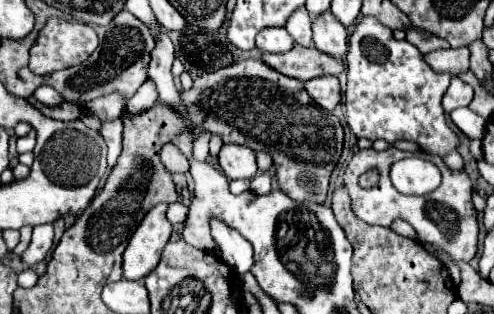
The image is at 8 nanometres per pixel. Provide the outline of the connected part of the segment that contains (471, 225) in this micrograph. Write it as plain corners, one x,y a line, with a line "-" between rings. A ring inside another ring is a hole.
388,146
386,150
378,152
374,148
366,148
366,150
358,150
354,154
354,158
350,160
350,164
344,172
344,186
350,194
354,214
360,220
364,220
366,224
390,228
390,224
396,218
400,218
400,220
406,220
416,230
420,242
428,242
428,244
444,250
452,260
450,264
446,264
450,278
454,280
456,286
460,284
460,270
454,262
458,262
458,260
470,262
476,256
476,242
478,242
478,220
476,220
476,208
472,204
472,180
466,170
450,170
442,162
440,156
432,156
422,150
404,152
404,150
398,150
396,146
-
408,156
420,156
420,158
426,158
426,160
442,166
440,188
436,188
432,194
426,194
426,196
404,196
404,194
396,192
396,188
390,182
390,166
396,162
396,158
408,158
-
370,168
380,170
380,182
376,186
372,186
370,190
364,190
358,186
358,174
364,174
364,170
370,170

